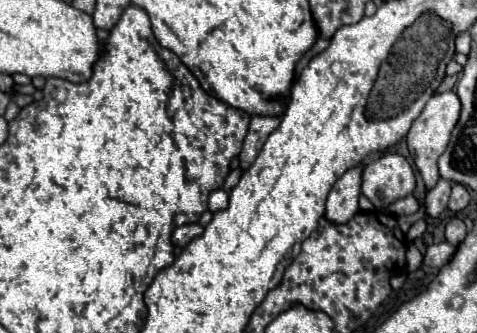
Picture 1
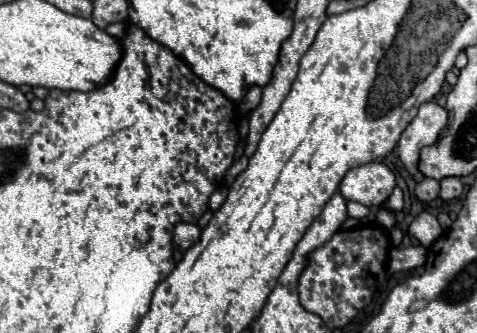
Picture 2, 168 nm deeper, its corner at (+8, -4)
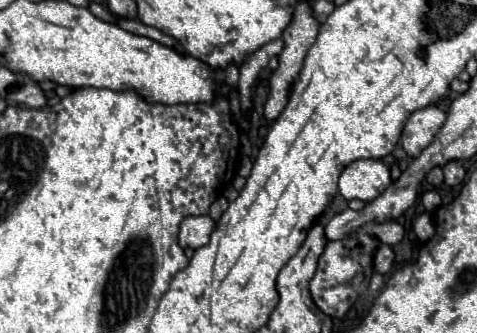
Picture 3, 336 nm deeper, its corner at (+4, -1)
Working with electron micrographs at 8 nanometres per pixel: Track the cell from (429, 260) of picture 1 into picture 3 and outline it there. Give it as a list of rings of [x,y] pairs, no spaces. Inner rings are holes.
[[[380,245],[376,249],[376,255],[374,255],[374,269],[378,273],[385,275],[393,268],[394,260],[395,254],[392,253],[392,249],[388,245]]]

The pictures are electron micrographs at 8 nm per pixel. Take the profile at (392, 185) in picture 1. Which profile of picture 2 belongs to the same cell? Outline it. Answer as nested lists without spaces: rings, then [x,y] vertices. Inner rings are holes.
[[[370,162],[352,168],[340,182],[340,194],[346,200],[360,202],[368,208],[382,206],[390,198],[394,188],[396,188],[396,176],[382,162]]]

